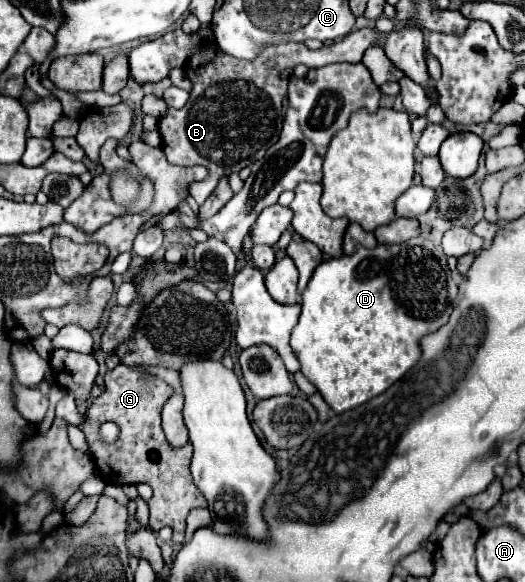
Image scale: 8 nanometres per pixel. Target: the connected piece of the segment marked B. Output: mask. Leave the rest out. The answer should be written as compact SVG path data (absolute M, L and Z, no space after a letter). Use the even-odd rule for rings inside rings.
M362 28L330 46L322 46L320 50L308 50L304 44L296 42L278 44L266 48L252 62L220 52L216 42L194 48L190 60L186 62L186 74L192 82L190 100L180 110L168 108L160 118L160 134L164 138L164 154L168 162L184 168L202 164L210 170L210 176L204 182L190 184L192 198L198 204L204 204L220 178L254 164L278 140L282 128L282 98L286 96L288 86L286 80L280 80L280 70L294 68L296 64L320 68L334 62L360 62L378 36L380 34L376 30Z

